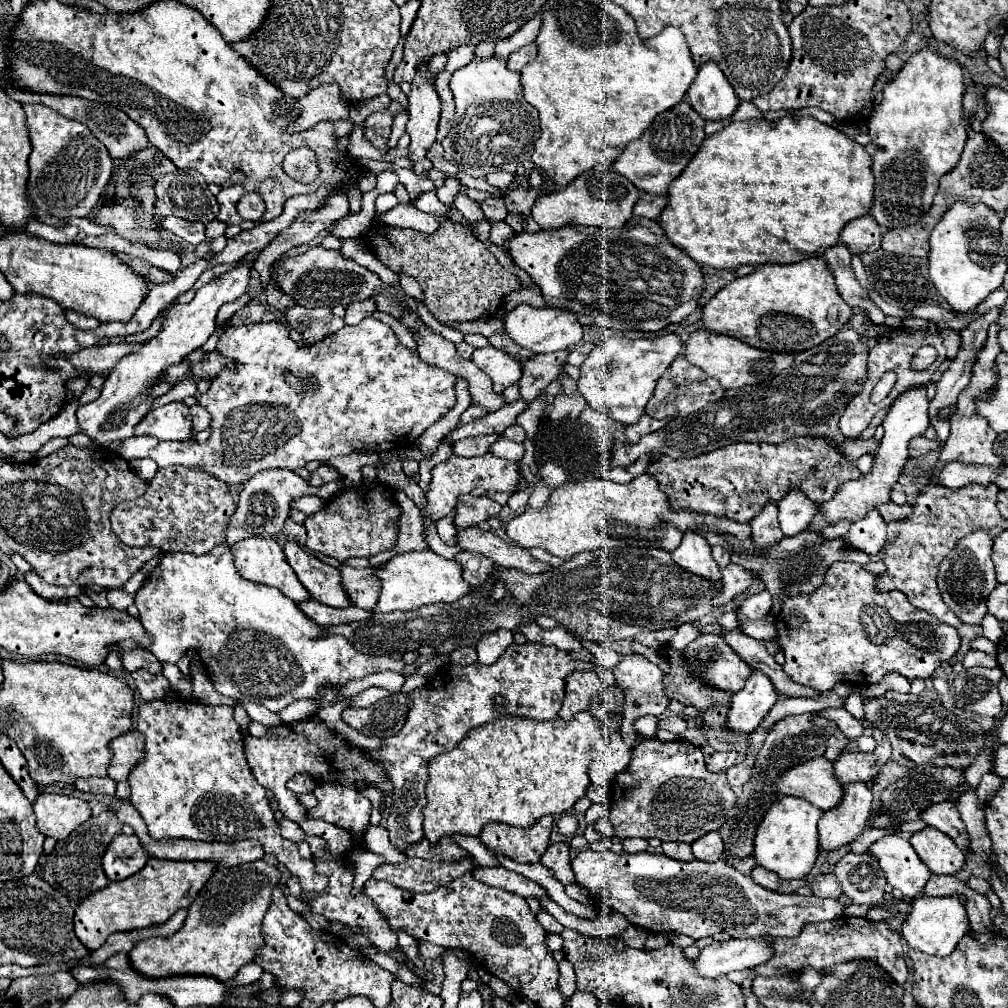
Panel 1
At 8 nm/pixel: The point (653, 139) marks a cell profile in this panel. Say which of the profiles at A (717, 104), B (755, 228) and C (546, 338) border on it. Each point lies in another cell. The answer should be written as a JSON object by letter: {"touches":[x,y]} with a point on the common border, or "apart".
{"A":{"touches":[694,110]},"B":{"touches":[686,165]},"C":"apart"}

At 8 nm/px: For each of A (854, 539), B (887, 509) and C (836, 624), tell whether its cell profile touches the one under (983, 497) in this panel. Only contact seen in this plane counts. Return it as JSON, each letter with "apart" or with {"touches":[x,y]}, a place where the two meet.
{"A":{"touches":[886,535]},"B":{"touches":[902,518]},"C":{"touches":[913,604]}}

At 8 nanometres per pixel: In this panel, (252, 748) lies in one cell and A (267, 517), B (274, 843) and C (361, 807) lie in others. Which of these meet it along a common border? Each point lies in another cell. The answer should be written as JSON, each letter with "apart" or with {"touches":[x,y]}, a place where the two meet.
{"A":"apart","B":{"touches":[249,766]},"C":{"touches":[329,822]}}

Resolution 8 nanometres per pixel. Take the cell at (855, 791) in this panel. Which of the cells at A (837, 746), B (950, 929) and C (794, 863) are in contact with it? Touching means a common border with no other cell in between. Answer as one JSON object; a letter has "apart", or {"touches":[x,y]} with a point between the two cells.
{"A":"apart","B":"apart","C":{"touches":[818,831]}}

